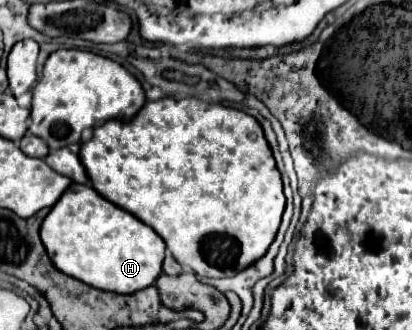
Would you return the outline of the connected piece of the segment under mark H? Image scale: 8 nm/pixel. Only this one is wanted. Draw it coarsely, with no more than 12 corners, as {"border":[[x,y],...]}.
{"border":[[89,185],[39,235],[59,271],[127,295],[161,275],[163,239]]}

